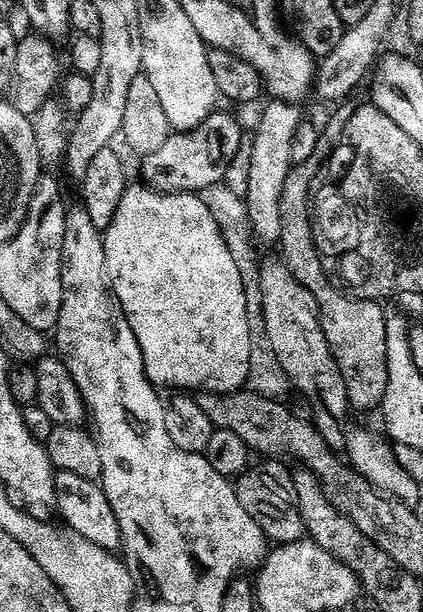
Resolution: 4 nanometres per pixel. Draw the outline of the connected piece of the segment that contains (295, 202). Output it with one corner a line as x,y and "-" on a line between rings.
350,113
333,115
327,126
322,129
319,145
315,148
311,160
293,167
293,171
287,176
287,184
283,184
283,196
281,197
281,237
279,247
285,253
283,264
315,296
315,300
321,309
321,323
323,332
327,336
327,344
339,364
339,372
343,372
343,380
347,384
347,396
349,397
350,407
357,410
376,411
382,400
387,396
387,324
385,323
386,311
380,310
378,303
373,300
366,300
356,296
346,296
342,291
333,285
330,277
325,272
321,253
317,250
317,245
313,239
313,216
311,213
311,195
314,193
315,185
313,181
317,178
321,166
325,165
329,156
337,146
337,142
344,139
347,124
350,122

